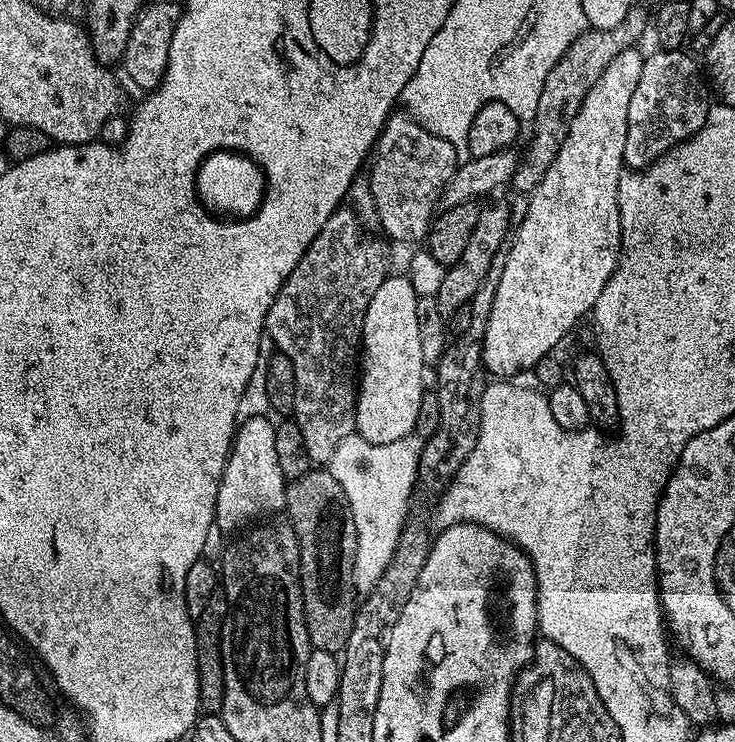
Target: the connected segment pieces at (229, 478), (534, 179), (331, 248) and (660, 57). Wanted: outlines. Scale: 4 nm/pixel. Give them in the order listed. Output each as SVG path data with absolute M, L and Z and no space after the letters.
M255 416L245 420L237 427L232 438L232 449L224 467L216 499L215 527L225 534L236 531L239 533L253 522L271 517L268 516L271 512L285 511L288 484L282 474L282 466L278 466L278 453L274 443L276 424L270 421L268 416Z
M634 6L610 30L598 30L597 28L586 30L558 58L554 70L546 74L546 82L542 82L542 94L538 94L538 110L536 116L530 121L532 128L532 137L528 140L528 149L519 153L516 161L516 169L510 181L510 188L513 188L518 195L510 203L510 216L513 221L519 222L524 216L524 211L528 208L528 197L534 190L538 190L538 182L546 178L546 170L550 170L554 158L558 158L558 150L562 150L562 142L566 142L566 134L570 134L570 122L578 114L586 94L590 94L590 86L602 78L602 70L622 54L622 50L637 47L644 36L644 31L650 28L650 16L640 9L640 6Z
M351 207L337 208L326 226L322 226L318 238L310 242L298 266L294 266L291 274L284 277L283 286L264 315L267 339L269 336L276 343L275 351L294 366L294 419L302 430L306 454L310 454L316 466L327 465L328 460L334 458L334 450L338 450L342 438L353 435L356 427L358 353L362 348L360 335L364 332L366 306L370 306L370 298L374 298L378 286L382 286L384 279L390 275L385 241L379 235L367 236L360 223L361 217Z
M655 50L644 57L642 75L638 77L638 86L634 86L634 95L630 97L630 114L626 130L626 150L624 163L629 169L649 168L654 161L667 156L673 148L684 143L700 132L708 117L710 107L710 88L705 77L700 77L700 68L691 60L693 57L684 50Z

